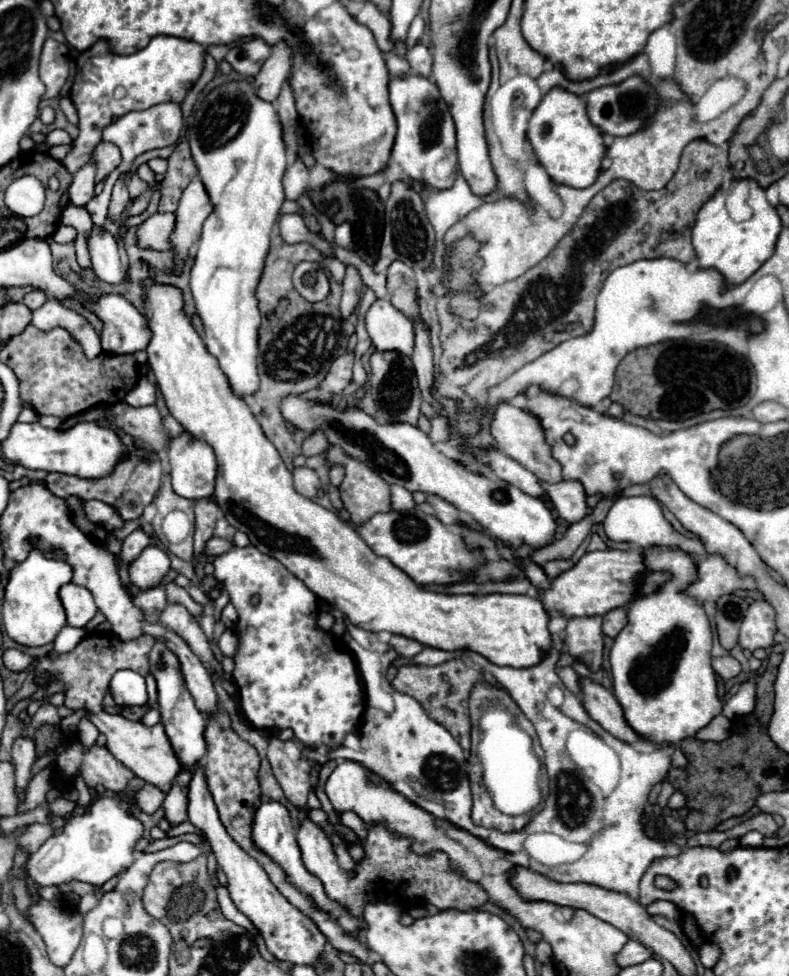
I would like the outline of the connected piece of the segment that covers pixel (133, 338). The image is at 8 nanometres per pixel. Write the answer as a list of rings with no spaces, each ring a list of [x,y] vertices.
[[[104,294],[96,304],[94,312],[104,322],[102,348],[108,354],[132,354],[146,350],[152,330],[148,328],[146,316],[128,300],[116,294]]]

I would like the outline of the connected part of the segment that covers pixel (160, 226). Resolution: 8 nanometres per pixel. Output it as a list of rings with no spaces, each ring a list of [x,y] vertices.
[[[156,212],[144,220],[136,230],[136,244],[150,250],[168,250],[168,236],[176,216],[170,212]]]

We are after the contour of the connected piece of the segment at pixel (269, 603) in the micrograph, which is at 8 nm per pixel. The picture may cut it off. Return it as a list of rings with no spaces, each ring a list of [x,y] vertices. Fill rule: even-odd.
[[[234,546],[232,550],[228,550],[226,554],[220,554],[216,560],[214,560],[214,578],[218,582],[222,582],[222,586],[226,588],[228,596],[230,596],[230,602],[234,604],[236,612],[238,612],[238,624],[236,626],[244,626],[244,628],[238,628],[238,636],[240,636],[240,648],[234,656],[234,672],[232,672],[232,680],[234,684],[238,686],[238,694],[240,694],[240,708],[246,716],[246,720],[258,728],[258,730],[282,730],[282,728],[292,728],[294,730],[294,736],[298,740],[302,740],[306,746],[310,748],[318,748],[318,746],[332,746],[332,744],[342,744],[342,738],[348,734],[348,732],[354,732],[356,730],[356,724],[364,712],[364,692],[362,692],[362,684],[360,684],[360,676],[358,676],[358,668],[356,668],[356,662],[350,654],[344,654],[340,650],[336,650],[334,642],[332,642],[332,636],[318,630],[316,626],[316,616],[318,616],[318,598],[292,574],[286,570],[286,566],[282,566],[276,558],[268,556],[268,554],[262,554],[256,546],[246,546],[246,548],[238,548]]]

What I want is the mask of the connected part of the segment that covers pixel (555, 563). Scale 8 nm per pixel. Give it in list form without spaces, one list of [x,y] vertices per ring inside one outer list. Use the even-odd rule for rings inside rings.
[[[552,560],[552,562],[544,564],[544,572],[546,572],[548,578],[556,578],[556,576],[560,576],[562,572],[570,570],[572,566],[574,566],[572,560]]]

